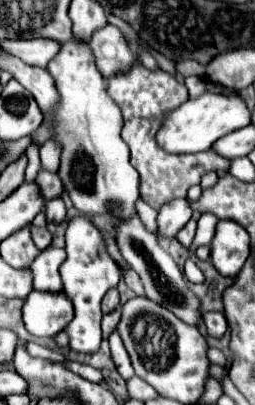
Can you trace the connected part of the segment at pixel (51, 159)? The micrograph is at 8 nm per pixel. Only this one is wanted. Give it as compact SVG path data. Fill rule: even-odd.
M47 141L41 147L41 167L49 169L49 171L57 171L59 169L59 155L61 155L59 143L53 141L53 145L51 145L51 141Z

